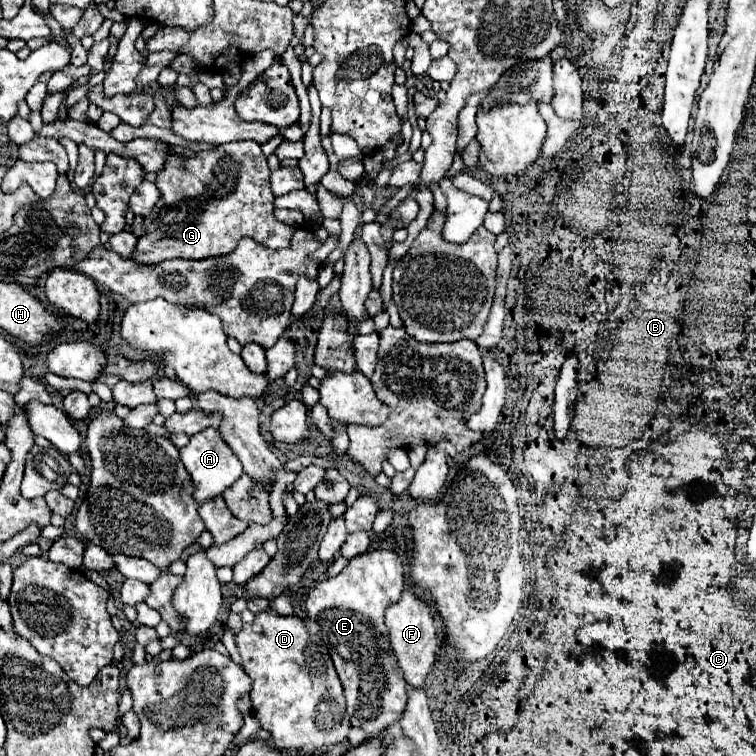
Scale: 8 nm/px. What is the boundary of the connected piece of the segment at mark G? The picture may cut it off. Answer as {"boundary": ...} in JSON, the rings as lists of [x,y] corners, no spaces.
{"boundary":[[[233,141],[233,143],[227,143],[227,145],[219,145],[219,147],[215,147],[209,153],[197,153],[195,159],[187,159],[189,169],[183,169],[179,163],[181,163],[179,157],[173,155],[169,159],[169,163],[167,163],[167,169],[163,169],[157,175],[157,189],[161,191],[161,199],[153,207],[151,215],[145,217],[145,227],[147,227],[147,233],[149,235],[143,235],[139,239],[137,249],[133,253],[133,261],[145,263],[145,265],[155,265],[155,263],[161,263],[161,261],[167,261],[167,259],[207,259],[207,257],[219,257],[219,255],[231,253],[241,237],[251,237],[257,243],[261,243],[263,247],[269,247],[269,249],[283,249],[283,247],[287,247],[291,243],[291,237],[293,237],[293,231],[295,229],[291,225],[285,225],[285,223],[277,221],[275,215],[273,215],[273,209],[275,207],[273,207],[273,193],[271,193],[271,187],[269,187],[269,175],[271,175],[271,171],[267,167],[267,157],[261,153],[261,145],[259,143],[255,143],[255,141]]]}

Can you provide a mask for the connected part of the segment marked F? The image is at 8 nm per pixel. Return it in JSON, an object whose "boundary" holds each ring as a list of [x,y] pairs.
{"boundary":[[[405,589],[401,599],[393,603],[385,613],[385,625],[389,631],[391,651],[395,655],[397,667],[403,673],[403,679],[411,687],[421,687],[429,669],[437,659],[437,635],[433,625],[433,613],[429,611],[427,603],[415,595],[415,591]]]}

